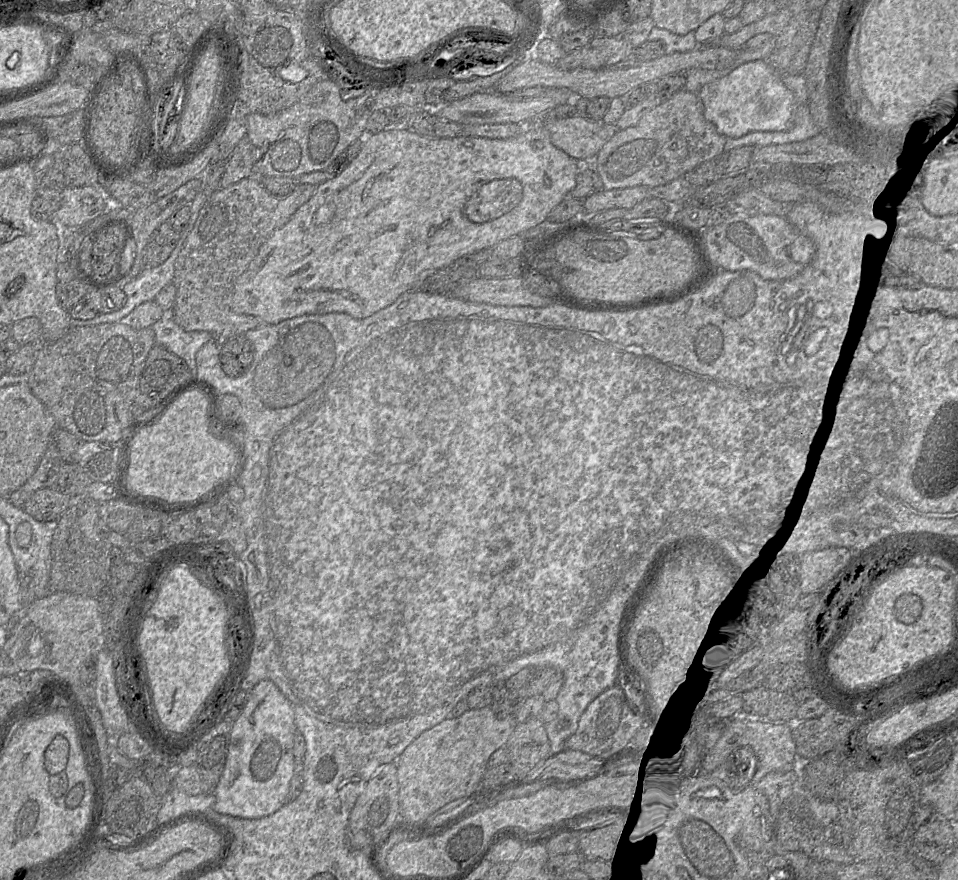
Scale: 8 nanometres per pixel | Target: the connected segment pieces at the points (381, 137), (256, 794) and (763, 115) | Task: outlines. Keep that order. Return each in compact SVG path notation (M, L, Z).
M535 122L520 126L521 132L507 139L476 136L427 138L406 127L388 127L379 133L366 135L357 157L339 175L319 184L313 196L261 245L255 258L234 283L231 291L232 311L255 316L262 324L276 324L301 315L331 312L346 313L353 318L363 319L390 305L401 294L412 290L428 273L449 266L462 256L492 248L499 242L519 236L542 223L552 209L569 196L576 185L576 176L582 164L552 144L549 132L543 124Z
M260 681L247 693L247 704L234 721L226 762L214 792L213 810L234 817L257 819L280 809L286 803L294 772L296 731L291 702L272 681Z
M768 60L744 63L728 75L703 85L697 94L703 104L705 118L713 123L717 131L726 138L738 138L757 131L783 131L791 127L794 109L793 94L781 81L781 75Z

